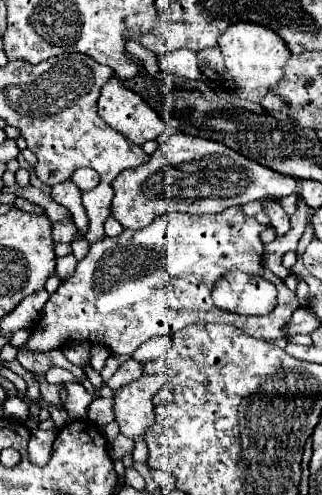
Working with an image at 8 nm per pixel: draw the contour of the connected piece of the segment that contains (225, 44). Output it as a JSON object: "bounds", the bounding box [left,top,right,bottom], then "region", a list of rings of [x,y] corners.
{"bounds":[218,22,290,102],"region":[[[254,22],[230,24],[224,34],[220,34],[218,46],[222,50],[226,68],[236,82],[236,88],[232,88],[230,94],[252,102],[258,102],[272,86],[276,86],[276,82],[282,78],[282,68],[290,56],[288,46],[284,46],[284,40],[274,30],[268,30],[268,26],[260,26]]]}

